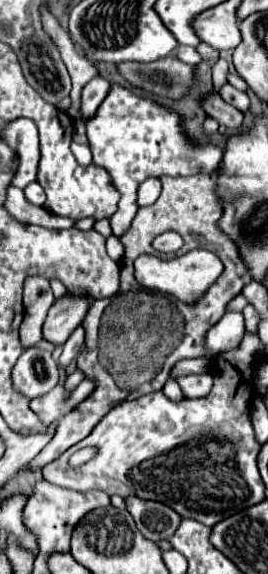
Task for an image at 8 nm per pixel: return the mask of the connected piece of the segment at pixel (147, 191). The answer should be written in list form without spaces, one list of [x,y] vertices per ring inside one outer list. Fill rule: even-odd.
[[[148,178],[147,181],[143,181],[139,185],[139,191],[137,191],[137,205],[139,207],[147,207],[147,205],[153,205],[159,195],[161,195],[161,181],[159,178]]]

